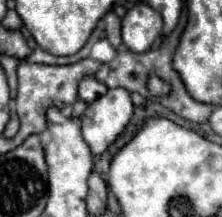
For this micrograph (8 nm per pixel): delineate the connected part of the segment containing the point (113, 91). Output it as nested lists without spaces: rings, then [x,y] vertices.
[[[110,88],[104,96],[88,104],[82,120],[82,136],[94,156],[108,150],[110,144],[128,128],[134,116],[134,104],[130,92],[124,88]]]

